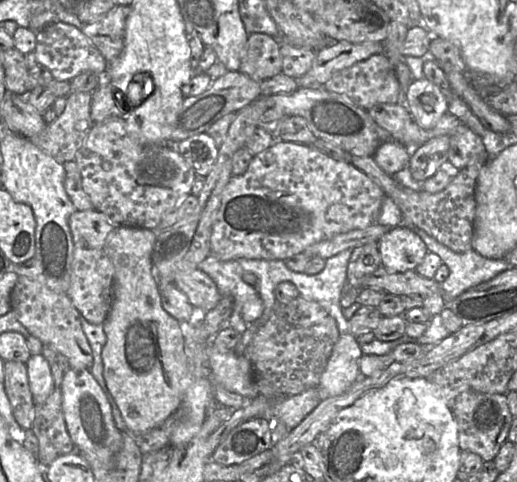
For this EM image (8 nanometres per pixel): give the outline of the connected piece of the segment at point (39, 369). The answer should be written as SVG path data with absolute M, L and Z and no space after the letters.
M43 354L31 355L27 363L30 390L36 405L43 404L54 390L50 364Z

